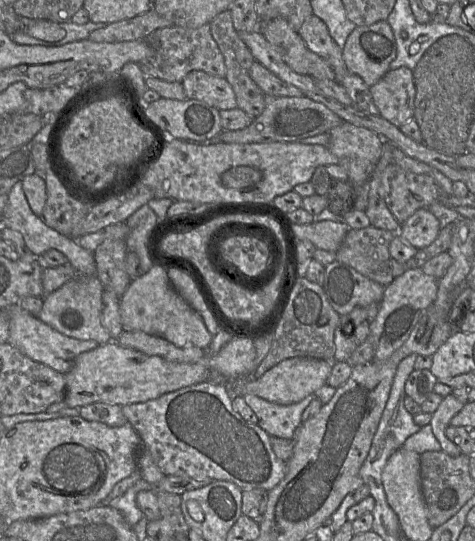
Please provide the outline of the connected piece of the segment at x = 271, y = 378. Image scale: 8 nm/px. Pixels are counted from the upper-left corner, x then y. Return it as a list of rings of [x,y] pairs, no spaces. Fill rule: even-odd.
[[[294,357],[281,361],[255,381],[246,382],[239,377],[233,381],[228,381],[224,386],[227,391],[232,391],[237,396],[251,394],[276,404],[290,405],[300,402],[326,385],[331,369],[332,362],[329,361]]]

